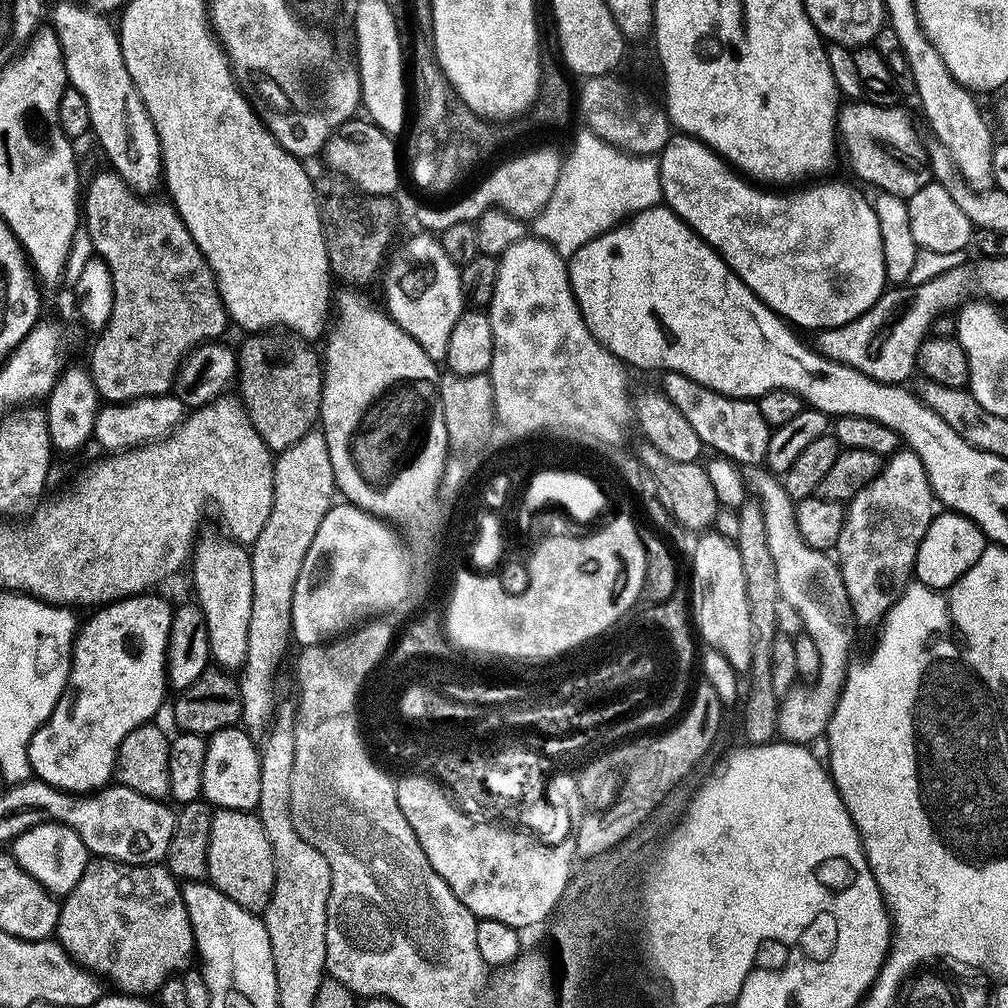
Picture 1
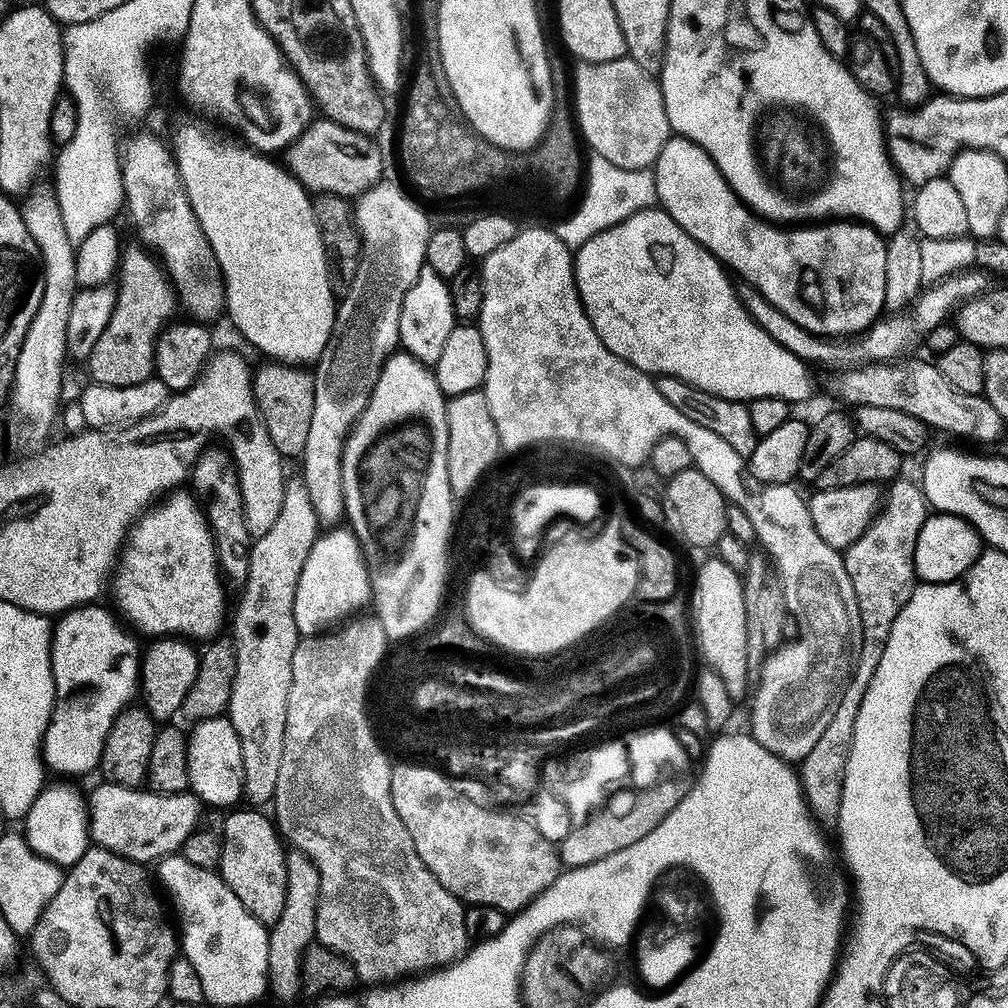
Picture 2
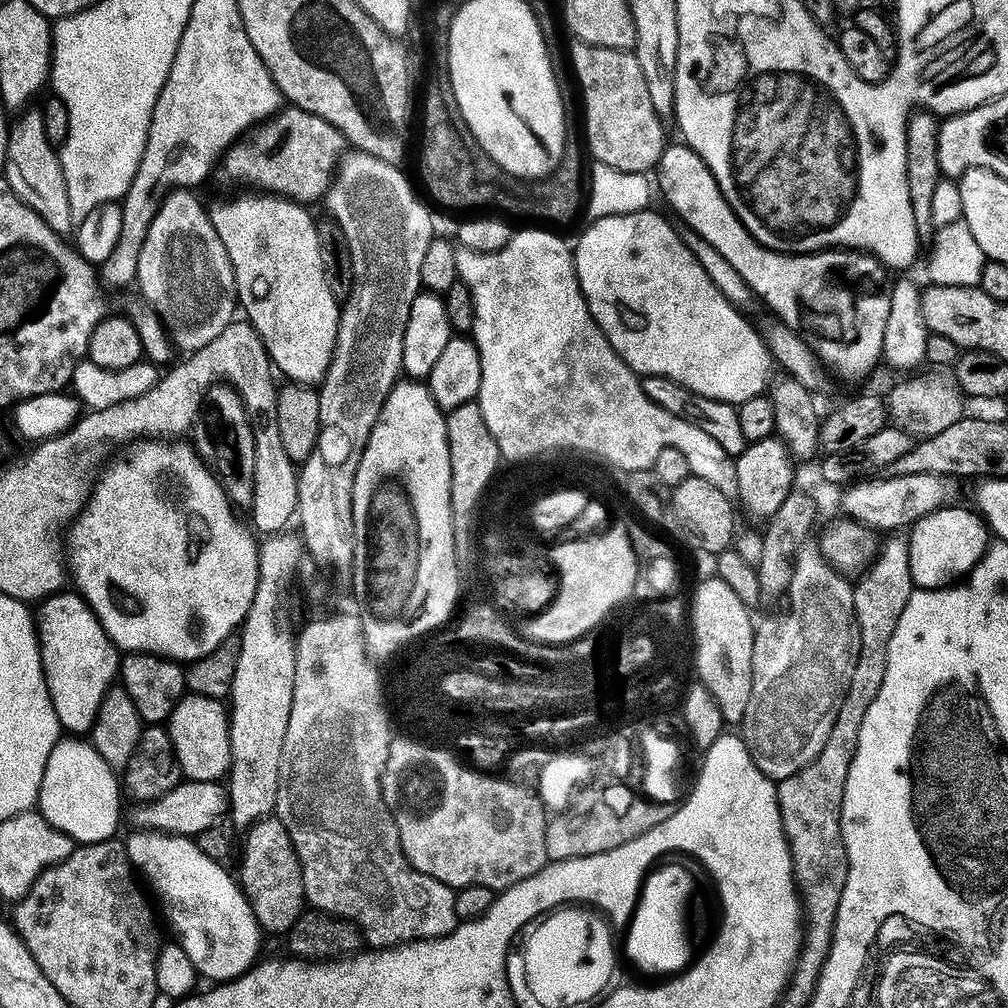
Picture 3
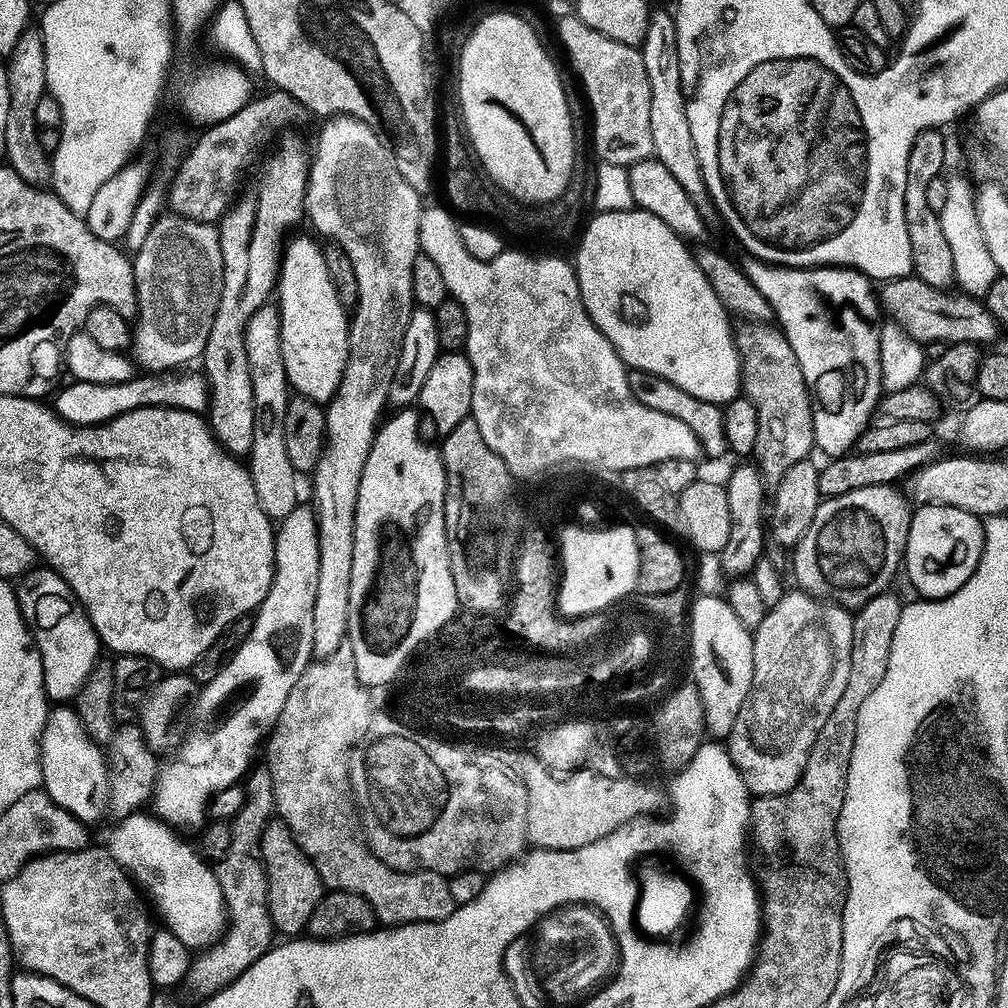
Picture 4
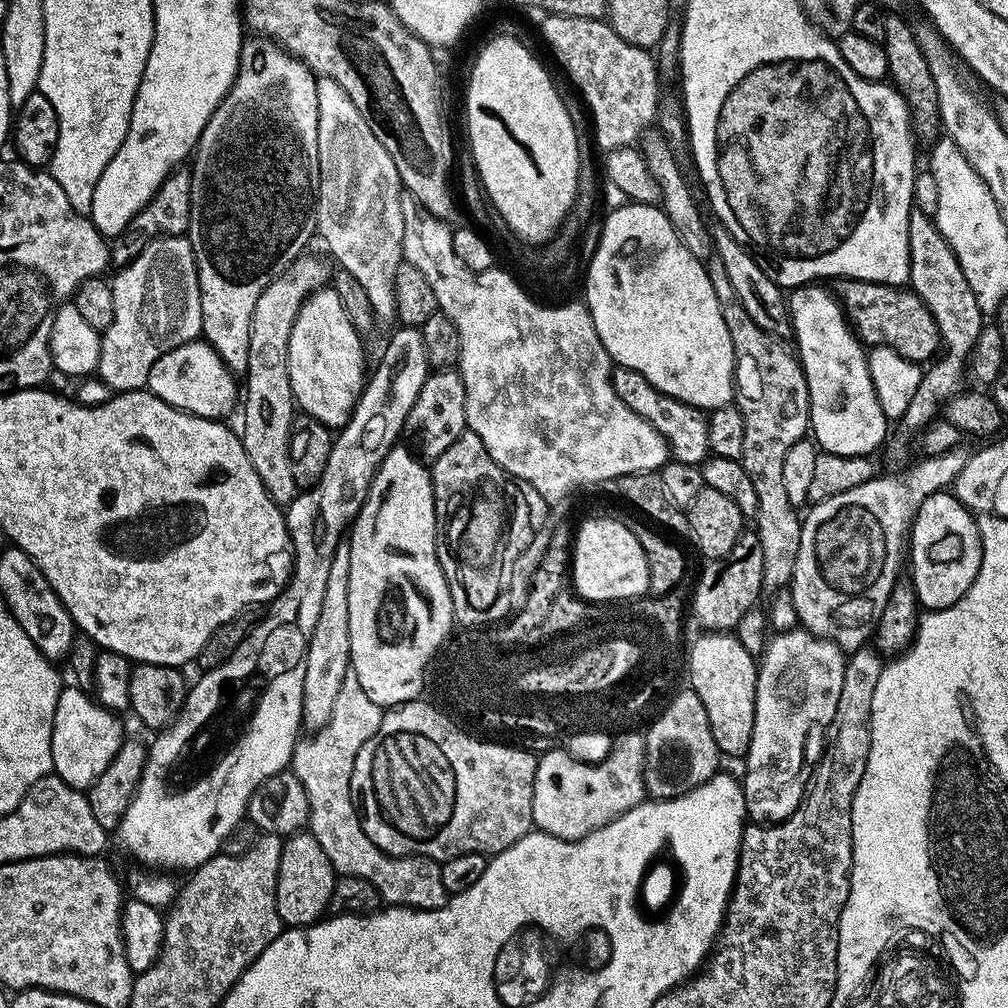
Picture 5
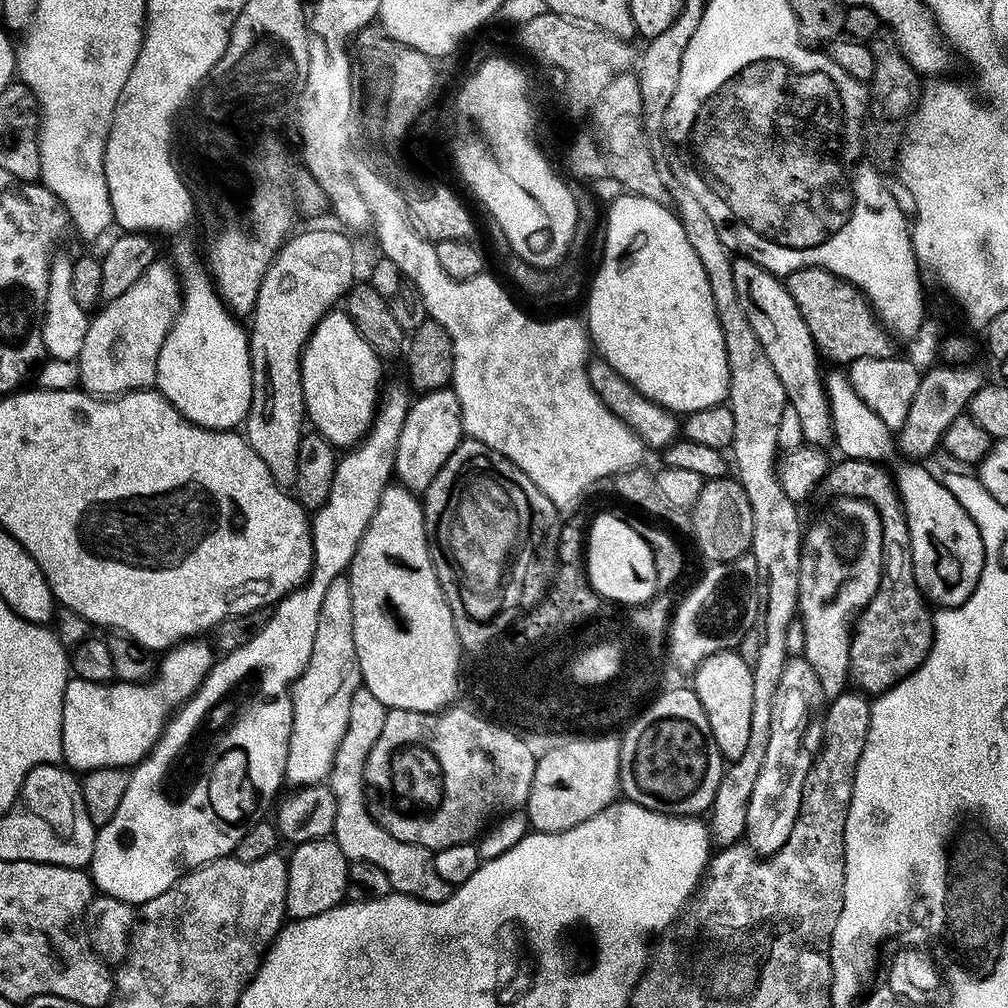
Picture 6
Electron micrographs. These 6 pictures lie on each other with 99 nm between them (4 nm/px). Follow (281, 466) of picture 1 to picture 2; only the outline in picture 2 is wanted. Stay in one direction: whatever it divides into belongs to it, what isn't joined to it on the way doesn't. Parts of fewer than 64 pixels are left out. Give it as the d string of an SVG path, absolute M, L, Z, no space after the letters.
M289 479L284 485L282 511L274 526L270 526L266 534L253 539L248 576L242 582L244 593L236 606L236 617L230 620L230 636L236 645L236 673L226 715L242 742L243 799L252 806L264 806L260 804L267 800L269 803L276 795L278 770L282 767L282 746L286 738L286 706L290 698L292 659L296 645L302 639L294 622L294 594L298 590L298 578L302 578L302 566L306 566L306 558L310 558L310 550L321 532L320 519L316 516L314 502L310 502L303 479Z

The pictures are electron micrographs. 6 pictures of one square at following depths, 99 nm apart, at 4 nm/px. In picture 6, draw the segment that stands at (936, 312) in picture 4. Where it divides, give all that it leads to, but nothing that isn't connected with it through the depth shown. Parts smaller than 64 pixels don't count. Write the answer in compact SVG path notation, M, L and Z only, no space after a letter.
M803 268L791 272L786 283L825 361L833 360L836 366L850 366L855 360L880 360L880 352L888 352L889 344L884 344L884 337L890 334L888 329L883 324L876 328L879 316L849 280L824 268Z

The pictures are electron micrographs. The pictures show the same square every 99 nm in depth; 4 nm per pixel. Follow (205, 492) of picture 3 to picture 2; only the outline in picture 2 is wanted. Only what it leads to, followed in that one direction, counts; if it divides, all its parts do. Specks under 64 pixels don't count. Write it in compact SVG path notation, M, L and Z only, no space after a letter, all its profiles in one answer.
M173 490L159 502L153 503L150 510L133 523L110 576L110 596L112 592L116 599L115 611L137 633L145 632L148 638L181 636L193 642L208 642L226 624L223 583L220 562L216 558L216 544L199 499L191 491Z

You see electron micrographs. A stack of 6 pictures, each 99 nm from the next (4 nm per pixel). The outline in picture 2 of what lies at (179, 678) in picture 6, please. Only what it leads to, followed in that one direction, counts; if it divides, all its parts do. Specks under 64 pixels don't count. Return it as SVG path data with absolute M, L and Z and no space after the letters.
M60 782L64 784L49 783L40 793L38 798L34 798L34 806L30 806L28 815L23 817L22 835L28 844L39 856L46 858L50 862L61 866L71 866L74 862L78 862L78 858L82 858L82 854L90 847L90 833L88 831L88 806L85 797L80 796L80 792L76 788L71 788L71 783Z

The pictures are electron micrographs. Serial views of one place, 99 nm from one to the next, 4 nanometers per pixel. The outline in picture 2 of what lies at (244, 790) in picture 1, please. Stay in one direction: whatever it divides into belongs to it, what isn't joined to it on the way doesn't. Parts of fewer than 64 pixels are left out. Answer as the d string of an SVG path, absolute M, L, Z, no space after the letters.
M223 715L197 720L191 728L187 733L189 789L212 810L228 810L239 805L244 794L244 770L242 742L234 726Z

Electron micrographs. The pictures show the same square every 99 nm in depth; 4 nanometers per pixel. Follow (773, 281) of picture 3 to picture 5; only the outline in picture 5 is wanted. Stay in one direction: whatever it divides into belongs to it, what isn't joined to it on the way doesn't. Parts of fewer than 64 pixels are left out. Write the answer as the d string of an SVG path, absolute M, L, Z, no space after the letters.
M812 284L809 288L800 288L796 293L787 297L788 302L788 314L790 317L790 328L794 333L796 332L796 348L795 351L798 353L798 359L804 370L804 380L808 383L808 418L810 421L810 432L816 440L821 444L823 451L833 452L835 455L842 456L866 456L875 453L875 448L879 449L881 445L885 443L886 437L890 432L890 420L889 417L884 415L882 406L878 402L876 397L876 387L872 381L872 375L868 369L868 352L866 351L865 345L862 343L859 336L856 335L855 331L850 327L845 315L844 309L840 307L835 295L831 291L828 292L824 288L819 288L818 285Z

